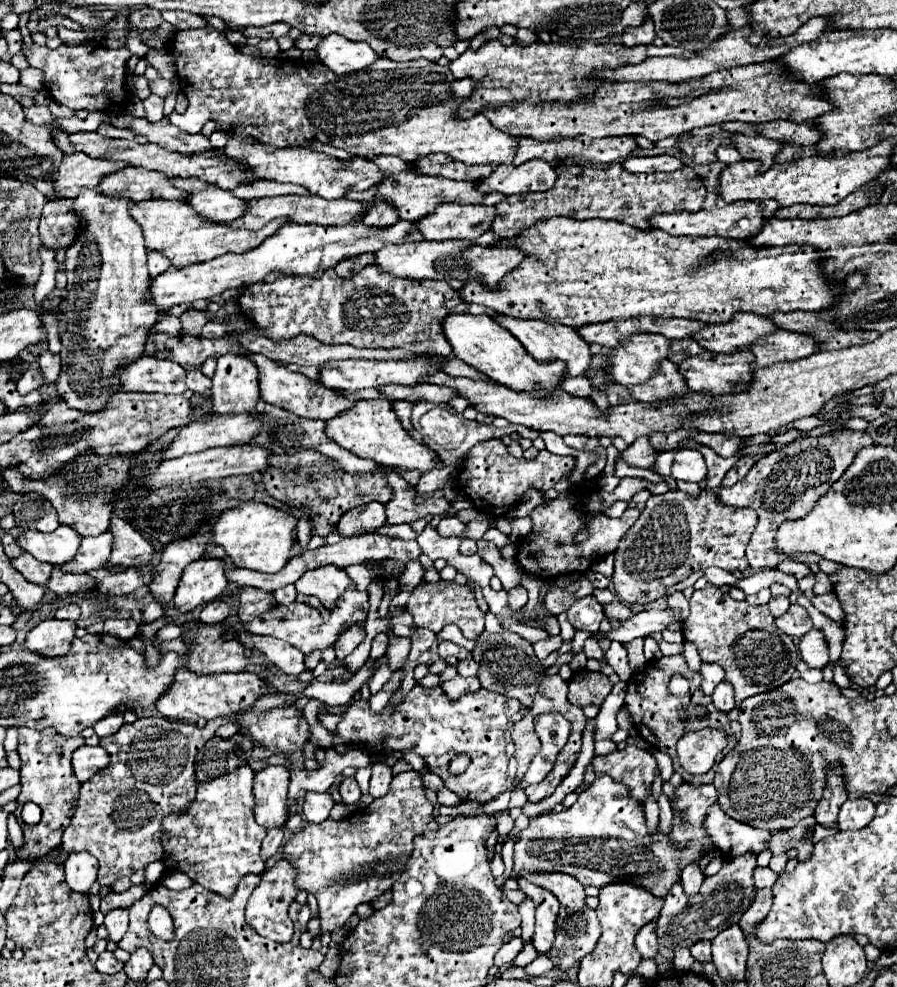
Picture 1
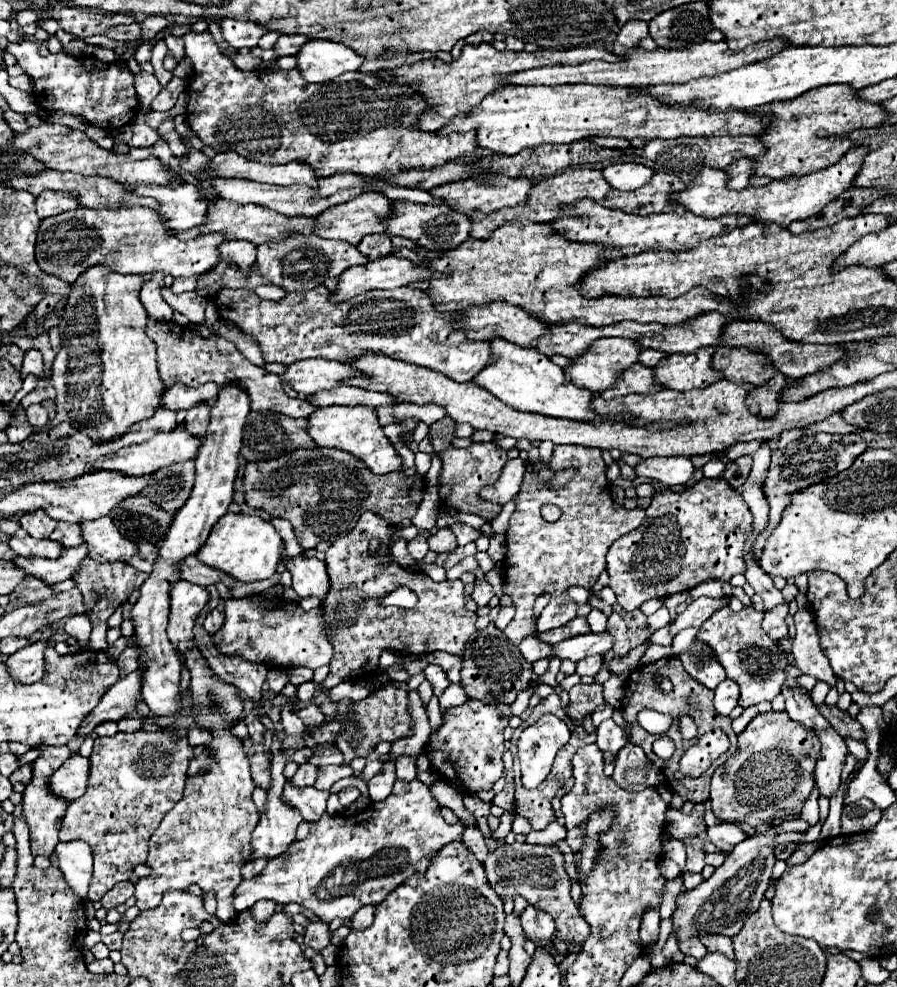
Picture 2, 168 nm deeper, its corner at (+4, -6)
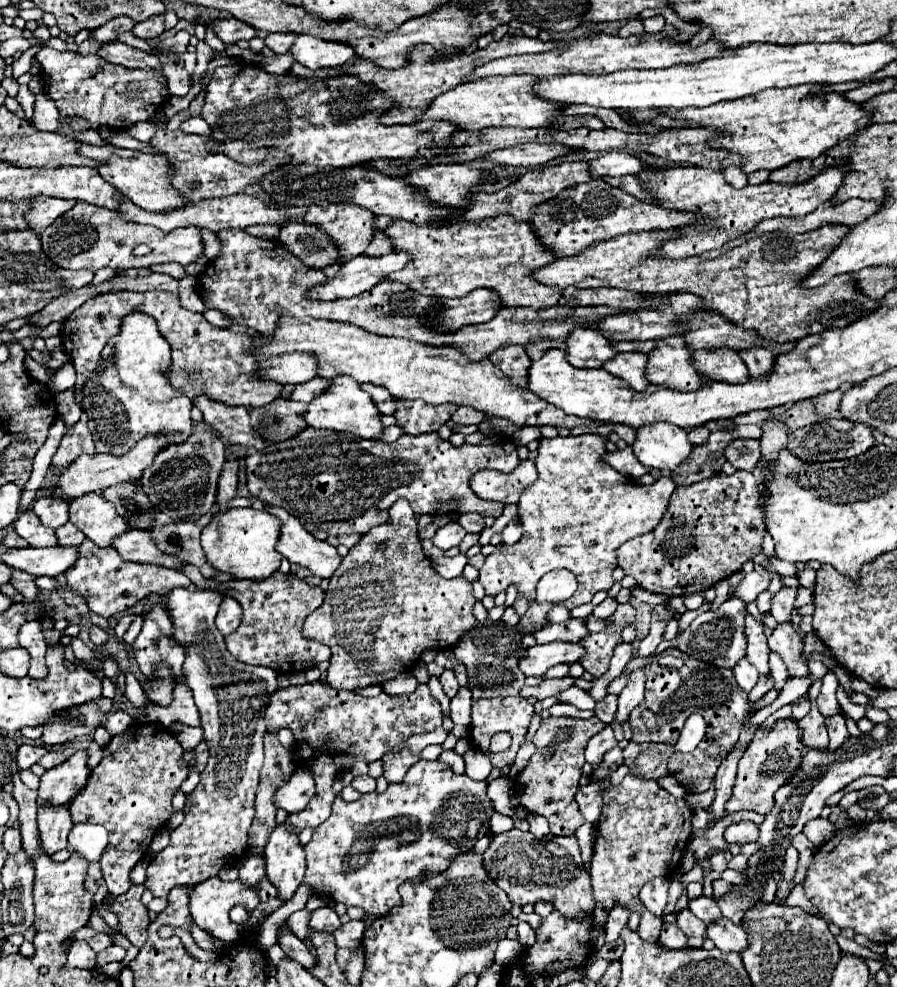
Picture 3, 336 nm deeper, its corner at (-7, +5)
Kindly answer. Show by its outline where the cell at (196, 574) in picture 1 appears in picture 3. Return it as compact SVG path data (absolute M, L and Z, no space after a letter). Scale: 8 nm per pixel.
M176 588L166 600L166 610L170 612L170 618L174 624L172 636L186 650L184 682L192 690L194 702L198 706L210 758L204 772L200 774L200 784L194 788L192 794L186 796L184 822L170 832L170 844L154 856L154 860L150 862L146 870L146 888L156 898L166 898L174 886L196 886L210 876L218 876L218 872L224 866L234 866L234 860L238 860L238 856L246 852L248 828L254 818L254 798L256 798L256 790L260 782L264 734L266 734L264 712L270 704L270 696L278 690L278 684L276 684L274 670L242 664L226 650L224 636L218 632L214 624L220 602L222 602L222 594L218 592L212 592L212 590L190 592L186 588Z

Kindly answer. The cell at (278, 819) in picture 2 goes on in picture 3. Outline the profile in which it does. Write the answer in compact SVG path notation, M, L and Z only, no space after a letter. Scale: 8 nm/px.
M286 824L276 826L266 844L264 858L266 874L278 890L278 898L282 902L288 902L294 896L296 888L302 884L306 870L304 848L300 846L298 836L294 836Z

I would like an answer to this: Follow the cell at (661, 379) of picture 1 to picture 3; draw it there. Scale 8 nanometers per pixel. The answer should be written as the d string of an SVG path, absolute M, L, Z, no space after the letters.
M628 352L628 354L618 354L612 360L608 360L602 368L622 380L626 380L634 390L646 388L648 380L644 376L646 370L646 354L638 352Z

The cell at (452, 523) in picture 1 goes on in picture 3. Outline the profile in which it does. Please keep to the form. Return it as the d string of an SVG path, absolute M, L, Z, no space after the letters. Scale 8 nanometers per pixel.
M450 522L446 526L442 526L436 536L432 538L434 546L440 548L440 550L448 550L452 546L458 546L462 542L462 538L466 536L466 530L458 524L458 522Z

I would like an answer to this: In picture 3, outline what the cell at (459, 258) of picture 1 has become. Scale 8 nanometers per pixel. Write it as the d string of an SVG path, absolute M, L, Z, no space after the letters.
M392 252L388 256L356 256L350 262L344 262L338 274L324 284L318 284L306 292L308 300L338 300L338 298L352 298L382 282L388 274L402 270L410 254L406 252Z

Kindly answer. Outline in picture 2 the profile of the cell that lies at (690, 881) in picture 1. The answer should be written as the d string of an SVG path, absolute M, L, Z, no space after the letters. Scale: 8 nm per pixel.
M693 839L691 845L687 847L687 871L689 873L701 873L701 869L705 867L703 857L705 857L705 851L701 849L701 841Z

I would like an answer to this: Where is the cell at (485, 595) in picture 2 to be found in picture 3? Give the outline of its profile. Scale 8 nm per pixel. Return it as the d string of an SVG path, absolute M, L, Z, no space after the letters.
M582 434L582 436L566 436L566 438L560 438L560 436L558 436L558 438L542 438L542 440L540 440L538 458L536 458L538 480L536 480L530 488L526 488L526 490L522 492L520 502L518 502L518 520L520 520L520 524L524 526L524 536L522 536L514 546L496 546L496 550L486 558L484 566L480 568L480 584L486 588L486 594L488 594L488 596L496 596L496 594L500 594L500 592L506 592L508 586L516 586L516 588L518 588L518 594L528 600L528 612L526 612L524 618L520 620L520 628L534 628L534 626L546 626L546 624L548 624L548 610L554 606L554 602L536 602L536 584L538 584L538 580L540 580L546 572L550 572L550 570L566 568L566 570L574 572L576 578L578 578L578 590L574 592L572 598L568 598L568 600L562 602L564 608L574 608L574 606L580 606L580 604L588 604L596 592L600 592L600 590L610 590L612 584L614 584L612 572L614 572L614 568L616 568L616 550L618 550L626 540L632 540L634 536L642 536L642 534L652 532L652 530L660 524L660 520L662 520L662 516L664 516L664 512L666 512L666 508L668 508L670 496L672 496L672 492L676 490L676 486L672 484L670 478L660 478L660 480L656 480L656 482L654 482L652 486L648 486L648 488L638 488L634 480L630 480L628 476L616 472L612 466L608 466L608 464L602 460L604 452L606 452L606 448L604 448L604 438L598 436L598 434Z

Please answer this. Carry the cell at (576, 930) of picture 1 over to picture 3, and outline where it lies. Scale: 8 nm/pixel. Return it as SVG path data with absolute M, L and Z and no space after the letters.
M518 828L496 834L484 856L484 868L488 876L502 888L512 904L534 904L538 900L548 900L566 916L584 914L594 908L590 874L580 858L578 840L574 836L548 836L538 844L526 844L524 832Z

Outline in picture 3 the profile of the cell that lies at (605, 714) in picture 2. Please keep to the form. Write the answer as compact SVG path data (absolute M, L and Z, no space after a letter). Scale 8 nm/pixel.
M608 694L604 700L600 700L600 702L596 704L594 716L596 716L598 720L602 720L604 724L610 724L610 722L614 720L614 714L616 714L616 704L618 704L616 696Z

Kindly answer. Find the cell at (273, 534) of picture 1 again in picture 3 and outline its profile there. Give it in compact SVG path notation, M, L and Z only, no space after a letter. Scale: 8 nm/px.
M230 508L212 518L212 522L202 530L202 550L208 564L226 572L238 580L266 580L274 570L278 570L282 554L276 552L276 542L280 534L280 522L264 510L254 508Z

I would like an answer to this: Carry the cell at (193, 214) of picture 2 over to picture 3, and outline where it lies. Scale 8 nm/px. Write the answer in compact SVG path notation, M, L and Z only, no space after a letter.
M82 144L78 148L78 152L86 158L96 160L96 164L100 164L96 170L98 174L112 184L122 196L130 198L136 206L140 206L142 210L148 212L164 212L166 208L176 208L186 204L186 200L176 192L172 192L174 188L170 188L170 180L168 180L168 172L170 172L170 162L166 158L162 158L160 154L144 154L138 150L122 150L116 146L92 146L92 144Z

